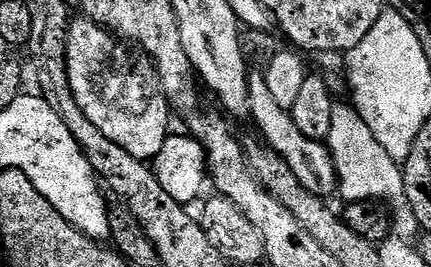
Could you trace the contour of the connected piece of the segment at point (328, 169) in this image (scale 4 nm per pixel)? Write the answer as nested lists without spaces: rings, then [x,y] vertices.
[[[252,70],[248,74],[247,84],[249,85],[250,118],[255,119],[256,125],[259,126],[259,131],[263,134],[262,142],[272,147],[283,158],[285,165],[293,169],[293,177],[297,177],[297,181],[301,181],[301,185],[309,189],[309,193],[320,197],[328,197],[327,195],[331,194],[334,196],[339,189],[339,175],[335,172],[333,157],[326,142],[313,141],[305,137],[301,129],[297,129],[290,110],[279,107],[273,93],[269,93],[269,85],[262,70]]]

